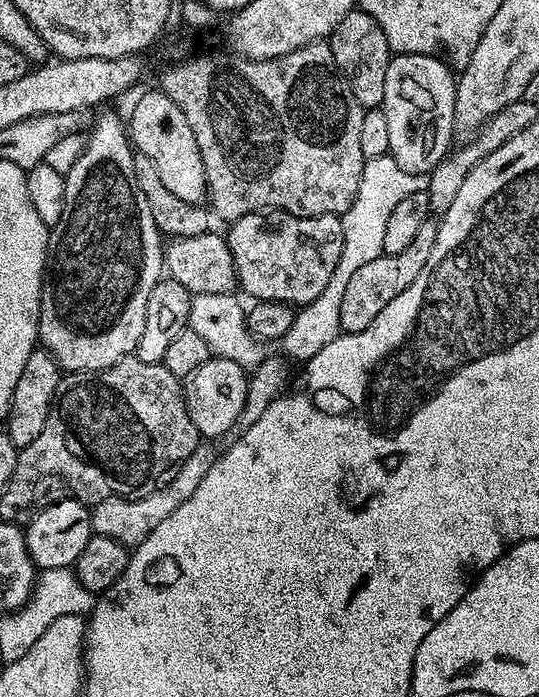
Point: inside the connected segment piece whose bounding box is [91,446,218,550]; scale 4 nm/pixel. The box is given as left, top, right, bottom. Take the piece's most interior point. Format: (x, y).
(126, 521)

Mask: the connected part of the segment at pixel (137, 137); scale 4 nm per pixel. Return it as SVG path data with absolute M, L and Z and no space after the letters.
M145 90L126 120L126 131L136 152L146 154L158 170L158 178L182 202L204 204L208 195L206 170L202 166L202 154L198 154L198 142L194 142L194 130L186 123L186 114L168 95L159 90Z

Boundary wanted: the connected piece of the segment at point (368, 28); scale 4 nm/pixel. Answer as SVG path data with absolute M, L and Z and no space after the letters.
M359 10L346 14L338 26L334 26L330 39L327 41L334 54L334 62L344 76L344 81L350 86L352 97L361 108L381 107L386 94L386 70L394 55L392 48L386 42L386 34L382 34L382 26L370 18L370 14Z

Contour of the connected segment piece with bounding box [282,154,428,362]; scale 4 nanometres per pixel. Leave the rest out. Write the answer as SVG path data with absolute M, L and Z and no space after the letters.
M392 155L382 158L365 160L362 170L362 182L358 186L356 201L342 214L342 258L338 258L338 266L334 266L334 274L330 278L328 288L314 298L314 302L303 305L296 312L294 322L290 330L286 330L282 341L284 347L283 355L289 361L306 362L322 346L330 346L334 338L342 335L340 331L340 319L338 314L342 310L342 297L346 290L350 277L361 266L366 266L366 262L374 262L374 258L384 255L382 241L386 231L386 222L390 219L390 214L406 194L423 192L428 187L427 175L418 172L407 172L394 162Z

